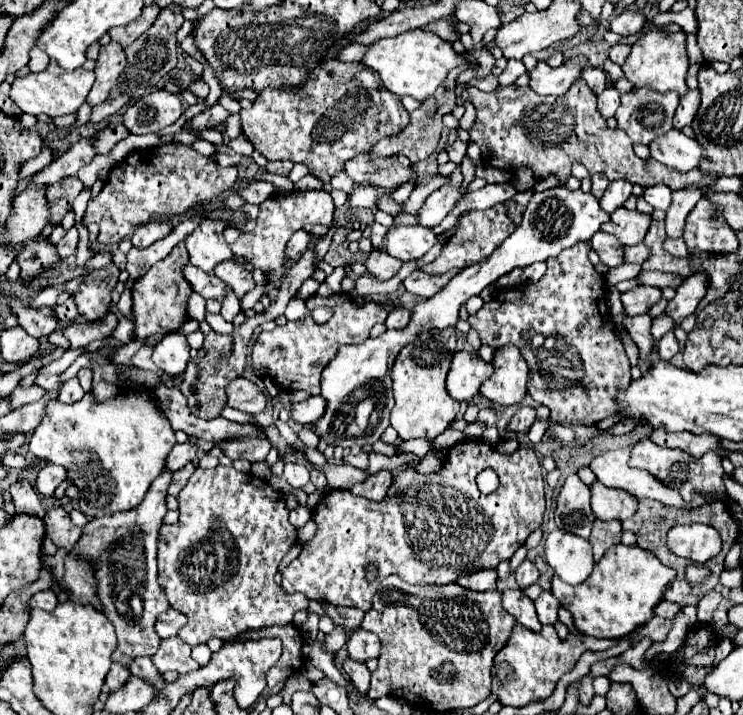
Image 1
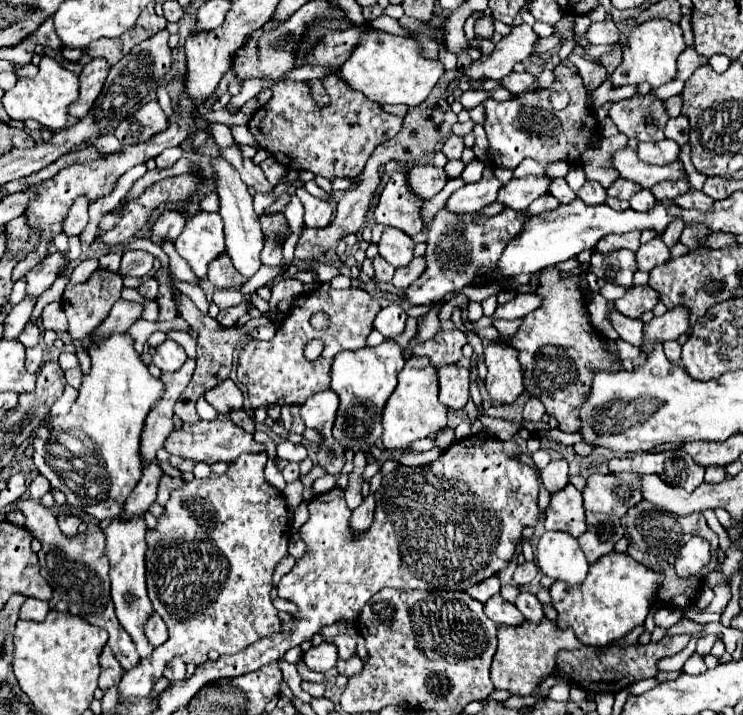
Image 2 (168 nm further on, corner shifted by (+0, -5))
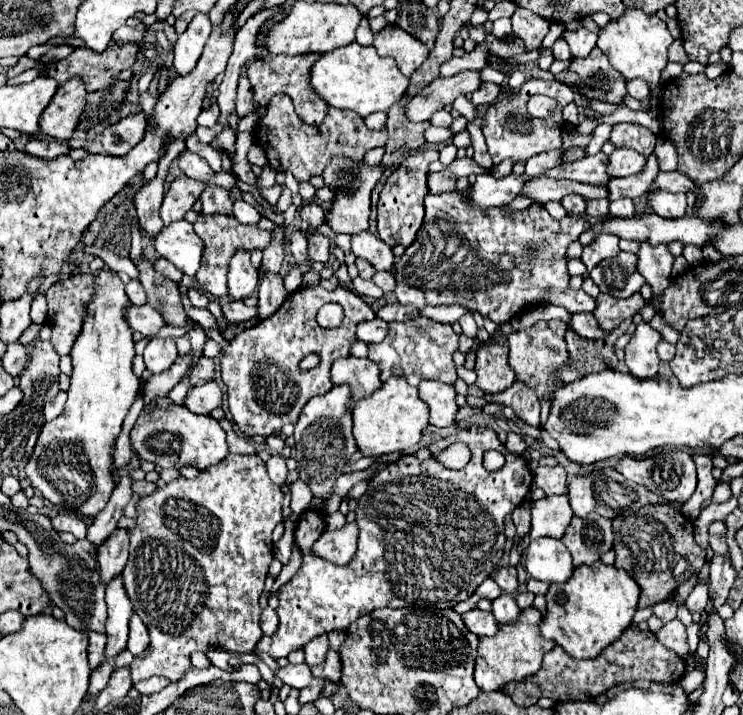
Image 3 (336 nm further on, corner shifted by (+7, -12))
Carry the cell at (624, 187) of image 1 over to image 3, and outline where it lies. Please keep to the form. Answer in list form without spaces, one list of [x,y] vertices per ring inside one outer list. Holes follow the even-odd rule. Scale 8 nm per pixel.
[[[652,154],[646,162],[646,168],[640,174],[632,174],[626,178],[612,178],[612,182],[608,184],[608,200],[618,200],[618,198],[640,198],[648,186],[652,184],[652,180],[658,174],[658,160]]]

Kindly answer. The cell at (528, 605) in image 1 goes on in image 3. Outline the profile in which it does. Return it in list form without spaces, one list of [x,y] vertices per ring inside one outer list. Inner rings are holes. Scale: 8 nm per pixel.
[[[478,608],[462,614],[462,618],[464,618],[464,624],[468,626],[468,630],[474,632],[476,636],[494,636],[500,628],[496,618],[492,618],[492,612],[482,612]]]

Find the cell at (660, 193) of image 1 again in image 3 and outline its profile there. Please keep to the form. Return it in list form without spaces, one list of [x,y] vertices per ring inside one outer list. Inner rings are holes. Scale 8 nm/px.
[[[620,198],[610,202],[610,214],[616,218],[630,218],[636,214],[634,210],[634,202],[630,198]]]

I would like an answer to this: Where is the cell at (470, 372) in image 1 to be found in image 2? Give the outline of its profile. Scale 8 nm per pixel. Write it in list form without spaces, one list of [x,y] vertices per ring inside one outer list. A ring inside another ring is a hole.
[[[443,365],[437,371],[439,401],[449,409],[463,409],[469,401],[469,369],[459,365]]]

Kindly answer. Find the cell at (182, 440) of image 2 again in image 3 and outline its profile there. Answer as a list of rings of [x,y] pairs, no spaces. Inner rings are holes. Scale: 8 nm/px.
[[[170,406],[168,412],[162,412],[160,408],[150,410],[148,414],[142,412],[136,426],[130,432],[132,450],[148,462],[154,462],[162,468],[210,468],[212,464],[218,464],[224,460],[230,450],[226,444],[226,432],[220,426],[218,420],[212,416],[198,416],[188,412],[184,406]]]

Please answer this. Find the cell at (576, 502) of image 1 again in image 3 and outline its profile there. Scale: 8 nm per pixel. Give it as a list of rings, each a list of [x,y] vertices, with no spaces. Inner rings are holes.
[[[544,496],[532,502],[532,528],[528,538],[536,540],[538,536],[562,538],[574,512],[566,496]]]

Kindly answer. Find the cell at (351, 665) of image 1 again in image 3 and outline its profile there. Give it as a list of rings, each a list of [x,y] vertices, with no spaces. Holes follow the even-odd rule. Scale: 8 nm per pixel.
[[[330,650],[324,664],[312,667],[314,677],[326,678],[326,680],[334,680],[340,682],[340,654]]]

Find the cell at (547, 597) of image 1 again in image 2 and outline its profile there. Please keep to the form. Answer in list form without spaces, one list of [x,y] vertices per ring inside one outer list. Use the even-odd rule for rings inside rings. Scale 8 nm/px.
[[[523,589],[515,599],[515,607],[523,613],[523,617],[527,621],[541,621],[543,619],[543,605],[539,603],[539,599],[535,595],[531,595]]]

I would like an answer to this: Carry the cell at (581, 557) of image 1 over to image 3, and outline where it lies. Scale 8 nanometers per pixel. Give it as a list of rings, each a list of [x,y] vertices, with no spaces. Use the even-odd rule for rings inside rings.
[[[538,538],[528,544],[526,550],[526,572],[534,580],[542,582],[566,582],[570,580],[574,566],[568,548],[556,538]]]

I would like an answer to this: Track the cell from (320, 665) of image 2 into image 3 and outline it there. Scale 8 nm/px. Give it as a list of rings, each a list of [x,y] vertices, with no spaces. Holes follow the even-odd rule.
[[[288,664],[286,668],[280,668],[278,672],[276,672],[276,676],[284,682],[284,684],[288,684],[288,686],[292,686],[292,688],[306,688],[312,680],[314,680],[314,674],[312,674],[312,668],[310,666],[306,666],[306,664]]]

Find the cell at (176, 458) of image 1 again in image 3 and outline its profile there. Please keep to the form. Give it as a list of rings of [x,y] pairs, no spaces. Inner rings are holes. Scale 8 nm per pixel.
[[[116,528],[100,546],[98,546],[98,568],[100,578],[108,584],[116,574],[120,574],[128,560],[128,530]]]

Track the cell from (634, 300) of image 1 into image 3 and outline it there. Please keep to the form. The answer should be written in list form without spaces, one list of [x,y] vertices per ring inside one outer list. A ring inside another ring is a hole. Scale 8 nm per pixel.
[[[638,292],[626,300],[620,300],[620,298],[614,298],[608,294],[598,294],[596,302],[598,302],[598,306],[594,310],[594,316],[604,330],[618,328],[626,318],[632,318],[648,304]]]

